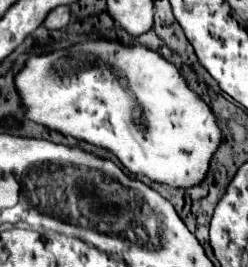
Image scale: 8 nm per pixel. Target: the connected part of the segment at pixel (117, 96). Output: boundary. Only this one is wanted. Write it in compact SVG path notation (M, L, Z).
M86 38L86 42L76 46L74 50L76 50L74 54L52 52L52 54L46 54L46 56L32 56L28 60L26 68L16 76L16 90L20 92L22 104L26 106L26 116L30 120L38 122L38 124L48 126L50 130L58 130L58 132L62 132L66 136L74 136L78 140L84 140L84 142L90 142L90 144L96 144L96 146L102 146L102 148L110 150L112 154L118 156L118 160L124 164L124 168L130 170L132 174L144 174L150 180L156 180L156 182L162 182L162 184L170 184L170 186L176 186L176 188L192 188L192 186L200 184L204 180L206 172L208 172L212 154L220 146L220 128L216 124L216 118L214 118L210 106L204 100L200 100L198 94L194 94L188 88L186 80L180 76L176 66L172 66L158 52L154 52L154 50L150 50L146 46L130 48L130 46L124 46L124 44L118 44L118 42L104 42L104 38Z

